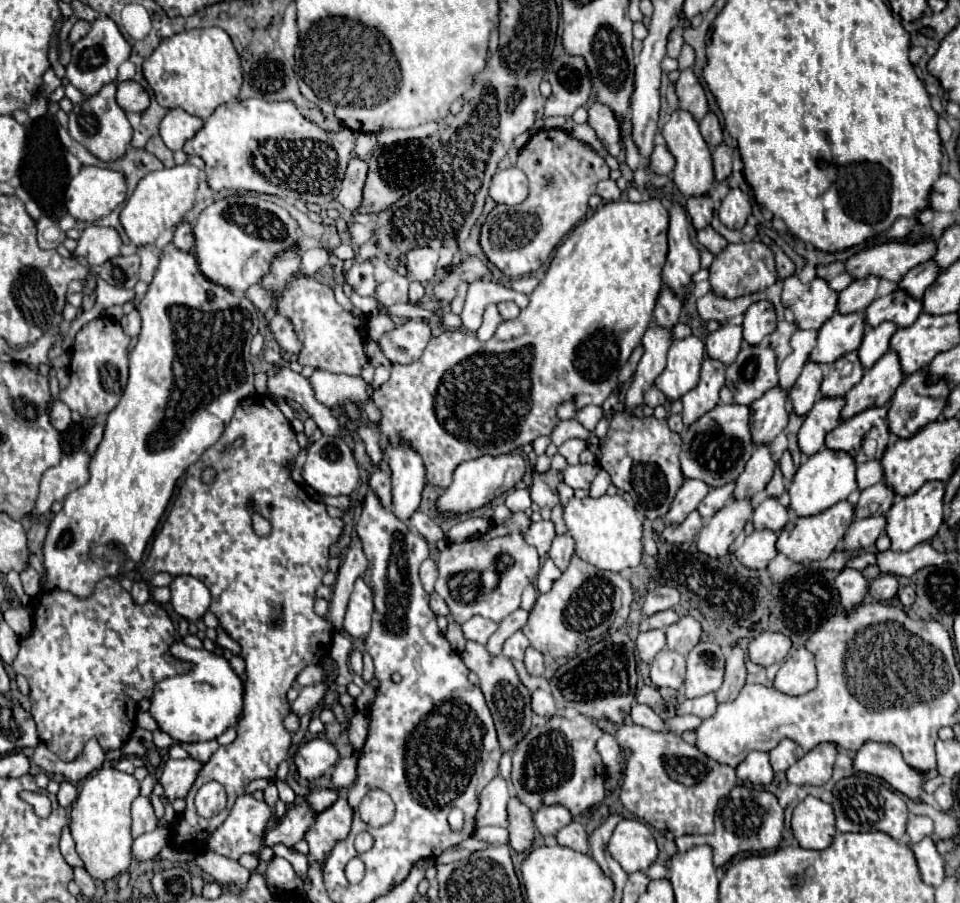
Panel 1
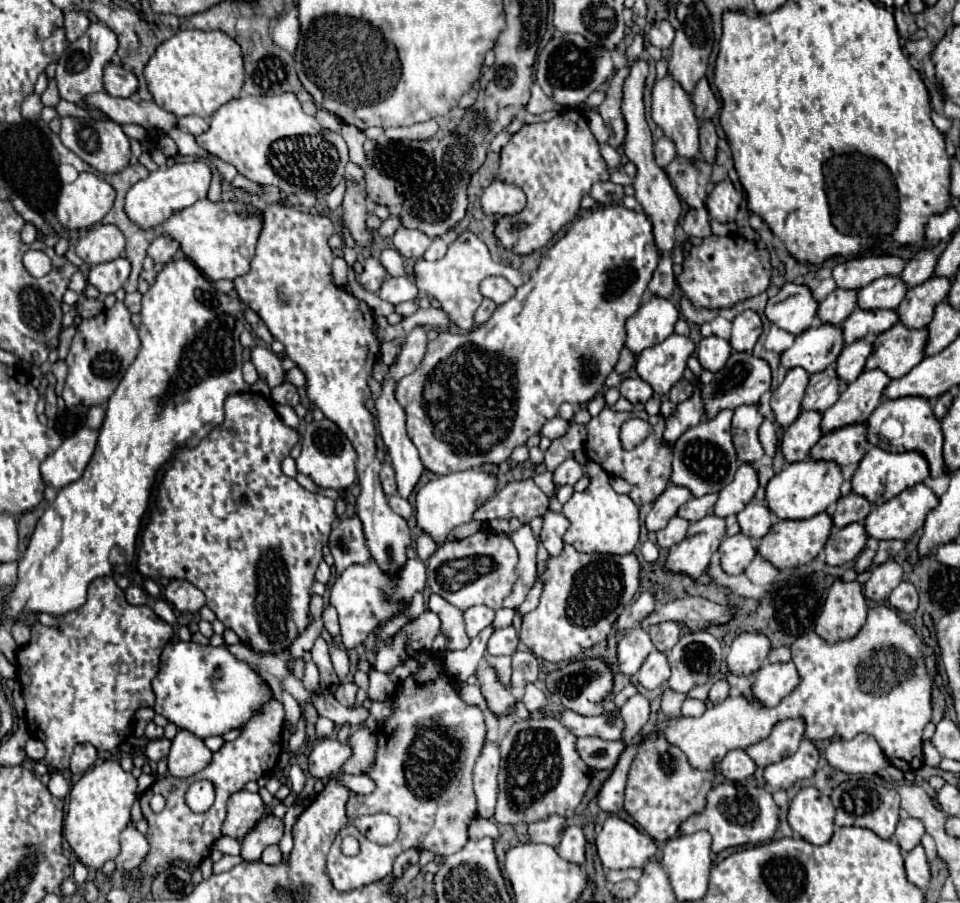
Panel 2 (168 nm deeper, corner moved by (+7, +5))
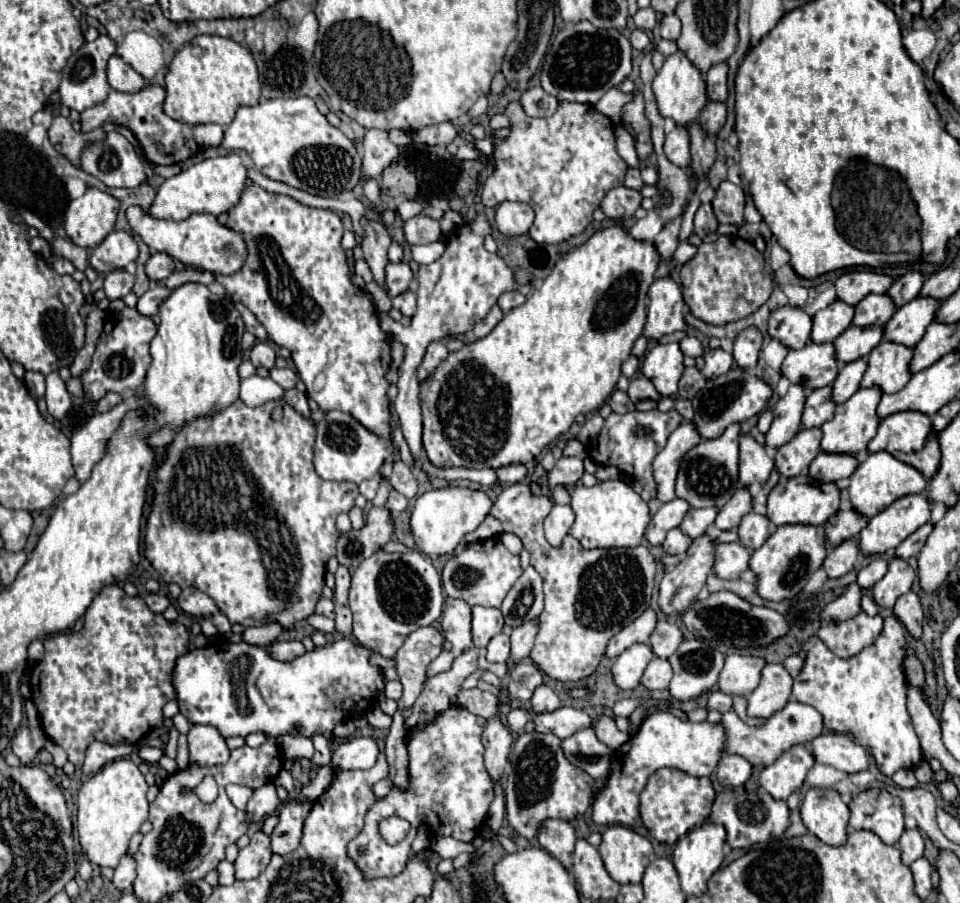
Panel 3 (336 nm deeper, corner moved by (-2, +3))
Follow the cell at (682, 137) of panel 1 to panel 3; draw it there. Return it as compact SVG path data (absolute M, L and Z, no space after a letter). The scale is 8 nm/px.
M679 49L665 59L661 71L657 73L657 77L653 81L653 93L657 97L659 113L663 117L673 117L677 121L677 125L683 125L683 127L687 123L695 121L707 103L707 91L705 91L705 81L703 81L701 71Z

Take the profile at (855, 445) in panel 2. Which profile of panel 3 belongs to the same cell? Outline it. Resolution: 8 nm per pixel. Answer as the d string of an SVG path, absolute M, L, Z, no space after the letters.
M821 451L809 465L809 477L817 483L835 483L839 479L851 477L857 469L857 459L849 455L831 455Z

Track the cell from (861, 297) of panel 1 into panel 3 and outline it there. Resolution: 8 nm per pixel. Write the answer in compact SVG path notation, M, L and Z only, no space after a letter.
M833 301L829 307L817 311L813 315L813 329L811 329L811 341L815 343L831 343L835 337L839 337L853 319L855 309L843 301Z

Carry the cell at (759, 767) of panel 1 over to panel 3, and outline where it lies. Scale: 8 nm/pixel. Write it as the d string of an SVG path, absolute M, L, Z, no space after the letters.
M723 755L717 765L717 781L723 787L739 787L751 777L751 763L747 763L741 755Z

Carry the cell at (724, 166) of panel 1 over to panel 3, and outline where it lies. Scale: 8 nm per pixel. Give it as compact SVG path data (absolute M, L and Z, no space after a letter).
M707 101L707 105L699 113L699 123L703 125L705 131L709 131L711 135L717 135L719 129L723 127L723 123L725 123L725 117L727 117L725 103L721 103L721 101Z

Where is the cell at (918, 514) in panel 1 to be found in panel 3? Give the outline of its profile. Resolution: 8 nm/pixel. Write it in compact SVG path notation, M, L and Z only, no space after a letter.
M905 495L869 519L869 525L859 533L859 549L863 555L881 555L887 549L895 549L929 519L929 499Z

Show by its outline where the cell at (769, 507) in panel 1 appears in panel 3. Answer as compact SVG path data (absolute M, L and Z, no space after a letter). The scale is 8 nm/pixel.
M747 513L739 525L739 543L747 547L747 551L759 549L769 537L769 519L765 515Z

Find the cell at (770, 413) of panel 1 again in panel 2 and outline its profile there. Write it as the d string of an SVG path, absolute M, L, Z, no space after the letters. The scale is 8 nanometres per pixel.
M742 405L734 411L732 441L740 461L754 463L764 455L760 437L758 437L758 429L762 421L764 421L764 415L760 413L758 405Z

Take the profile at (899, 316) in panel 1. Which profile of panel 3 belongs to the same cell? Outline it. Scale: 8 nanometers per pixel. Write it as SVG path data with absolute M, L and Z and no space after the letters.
M851 325L845 333L841 333L835 341L835 357L839 363L851 363L857 359L863 359L879 345L883 339L883 327L879 325L869 325L869 327L855 327Z

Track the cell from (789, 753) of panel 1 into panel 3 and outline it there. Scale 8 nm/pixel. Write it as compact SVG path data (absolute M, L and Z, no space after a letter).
M789 701L781 711L771 715L761 727L749 727L745 725L735 711L729 711L723 715L723 727L725 727L725 755L741 755L747 759L753 767L767 767L771 765L783 751L791 749L797 743L807 743L813 737L823 733L823 717L817 709L811 705L803 705L799 701Z

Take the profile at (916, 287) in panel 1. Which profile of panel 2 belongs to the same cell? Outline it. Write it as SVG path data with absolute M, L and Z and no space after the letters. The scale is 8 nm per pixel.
M880 277L858 291L858 307L862 309L896 309L906 295L908 285L900 277Z

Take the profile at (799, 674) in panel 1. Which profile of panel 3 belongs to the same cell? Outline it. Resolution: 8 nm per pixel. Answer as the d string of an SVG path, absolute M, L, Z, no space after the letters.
M765 665L759 687L747 697L747 715L767 719L783 709L791 695L793 679L783 665Z

